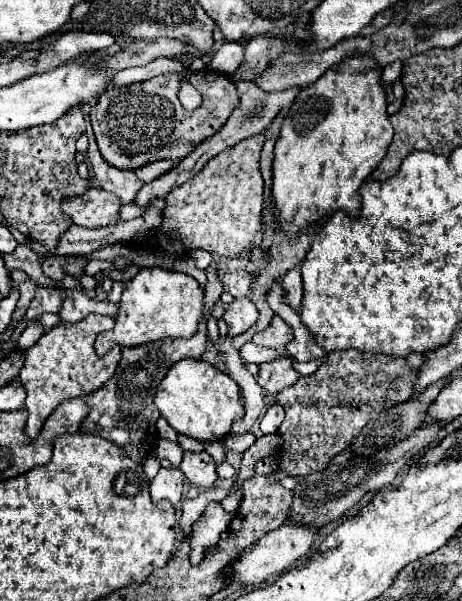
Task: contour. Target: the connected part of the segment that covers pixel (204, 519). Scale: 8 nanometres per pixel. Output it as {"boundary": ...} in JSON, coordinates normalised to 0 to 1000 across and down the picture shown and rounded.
{"boundary":[[[455,835],[437,859],[416,872],[416,882],[407,889],[411,895],[411,938],[429,942],[442,932],[442,922],[450,912],[468,908],[476,899],[476,889],[494,882],[502,869],[502,855],[485,852],[472,835]]]}

